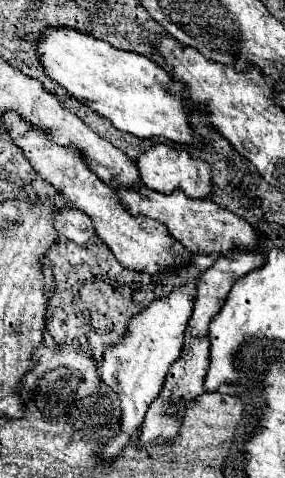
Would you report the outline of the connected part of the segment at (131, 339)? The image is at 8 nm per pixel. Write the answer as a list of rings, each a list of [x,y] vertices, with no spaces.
[[[197,278],[189,280],[185,286],[177,290],[171,290],[171,294],[153,300],[151,304],[147,304],[145,310],[141,310],[129,320],[125,336],[115,346],[105,350],[99,374],[103,382],[111,386],[121,398],[123,414],[121,414],[121,434],[111,438],[109,444],[103,446],[103,452],[99,454],[103,460],[115,460],[121,454],[121,450],[129,444],[131,434],[135,434],[137,426],[141,426],[149,404],[159,396],[167,370],[183,350],[183,334],[193,312],[195,296],[197,296]]]

